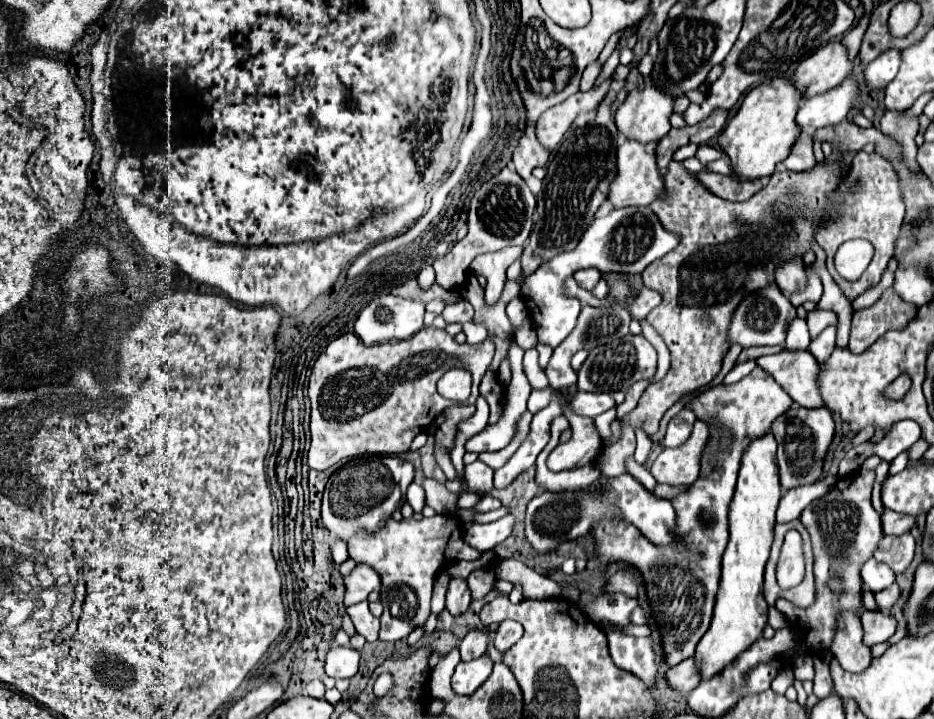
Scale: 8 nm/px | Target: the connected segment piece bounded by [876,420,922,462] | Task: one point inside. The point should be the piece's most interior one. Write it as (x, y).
(907, 432)

